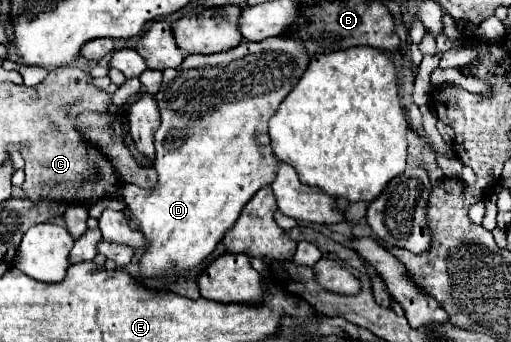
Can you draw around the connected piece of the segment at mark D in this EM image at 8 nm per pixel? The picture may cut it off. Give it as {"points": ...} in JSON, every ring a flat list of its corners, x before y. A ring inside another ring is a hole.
{"points":[[276,36,276,38,268,38,268,40,262,40,262,42,240,42,236,48,232,50,226,50,226,52,216,52,216,54,188,54,182,64,178,68,166,68,164,70,164,78,162,78,162,86,156,94,156,104,158,104,158,112,160,112,160,128,154,136,154,144,156,144,156,160,154,160,154,168,158,172,158,184,152,192,148,190,140,190,138,186,134,184,124,184,122,186,122,198,126,200,128,204,128,210,132,210,134,218,140,222,142,226,142,232,144,236,148,238,148,252,142,256,142,262,140,262,140,272,142,276,152,276,152,278,164,278,166,270,168,268,174,268,174,270,188,270,188,268,194,268,198,266,214,248,216,244,222,240,224,232,230,230,234,226,234,222,238,220,244,204,262,188,262,186,268,186,274,182,276,178,276,172,278,172,278,158,276,154,272,152,272,146,270,146,270,138,268,138,268,120,274,116,274,112,278,110,280,102,288,96,288,92,298,84,300,76,304,74,306,66,310,62,310,56,302,50,302,42,294,42,294,38,282,38,282,36]]}

